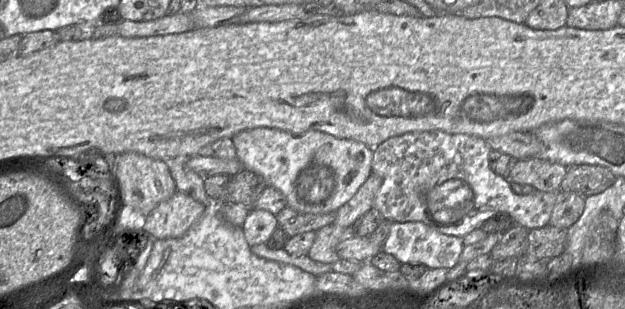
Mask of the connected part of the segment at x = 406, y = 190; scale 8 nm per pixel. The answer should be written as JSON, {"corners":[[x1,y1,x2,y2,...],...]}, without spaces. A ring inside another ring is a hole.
{"corners":[[423,131,391,137,373,151,372,173,382,179,373,208,389,222,421,222,438,233,460,238,497,214,509,214,528,230,548,225,558,193,514,193,510,180,491,169,491,150,485,139,468,134]]}

